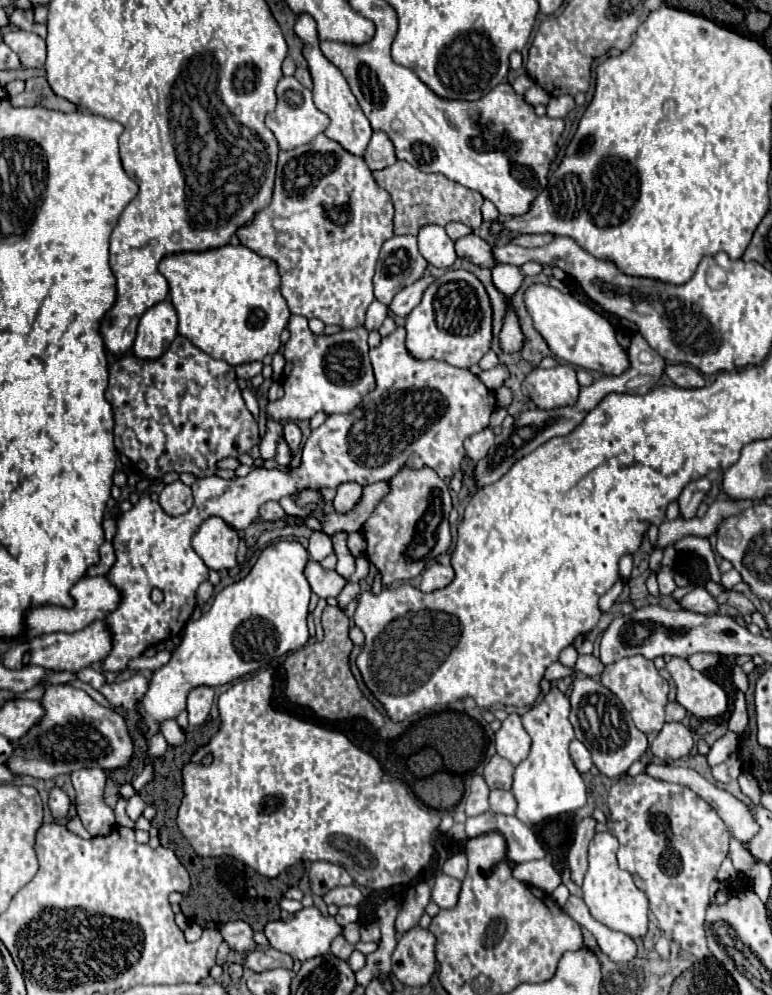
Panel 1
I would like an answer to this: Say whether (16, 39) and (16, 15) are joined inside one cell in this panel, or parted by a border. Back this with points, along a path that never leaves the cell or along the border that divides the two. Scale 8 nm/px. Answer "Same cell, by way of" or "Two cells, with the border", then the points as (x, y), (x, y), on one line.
Two cells, with the border (11, 28), (13, 29), (14, 27), (17, 27), (20, 30), (34, 32), (35, 34), (38, 34), (41, 38), (43, 38), (43, 40), (45, 40)

